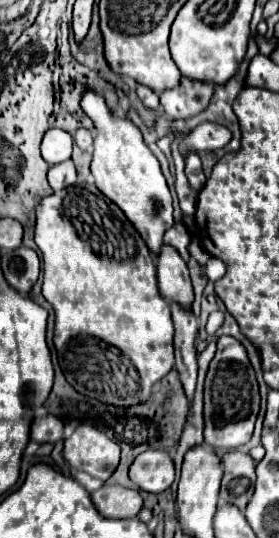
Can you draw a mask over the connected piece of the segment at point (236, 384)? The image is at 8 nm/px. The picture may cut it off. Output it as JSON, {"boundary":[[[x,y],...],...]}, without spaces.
{"boundary":[[[220,336],[204,382],[204,444],[226,450],[246,444],[254,432],[258,408],[260,392],[246,348],[232,336]]]}

